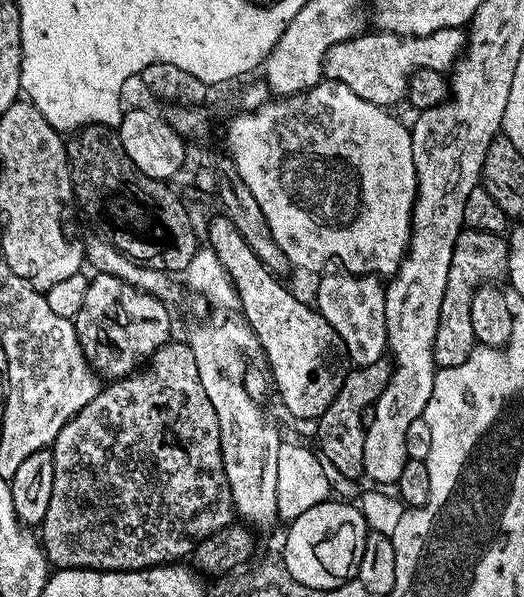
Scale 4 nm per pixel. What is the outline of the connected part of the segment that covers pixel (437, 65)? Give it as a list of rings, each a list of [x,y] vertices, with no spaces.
[[[465,28],[435,30],[435,34],[426,36],[400,36],[394,32],[376,30],[367,32],[327,50],[323,76],[326,81],[347,86],[354,94],[359,94],[359,98],[367,98],[367,102],[378,104],[384,109],[393,106],[389,104],[397,104],[406,99],[409,80],[416,71],[426,68],[448,73],[460,60],[467,39]]]

